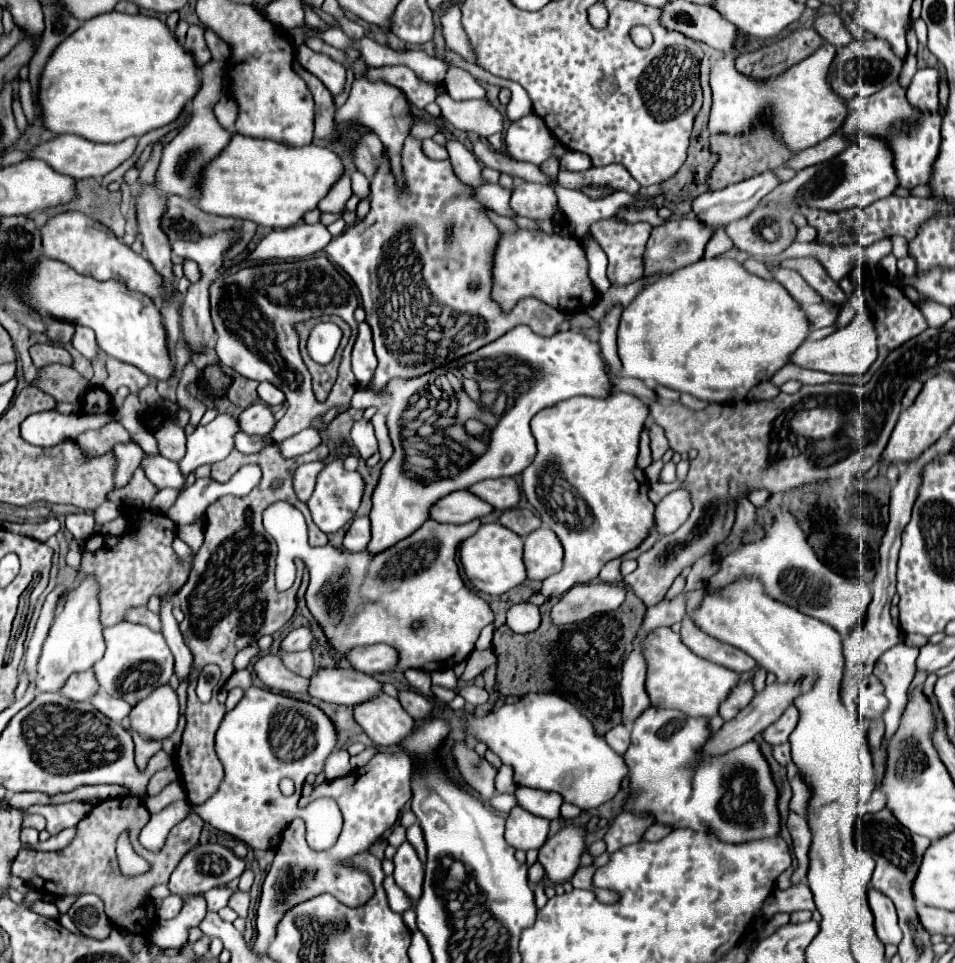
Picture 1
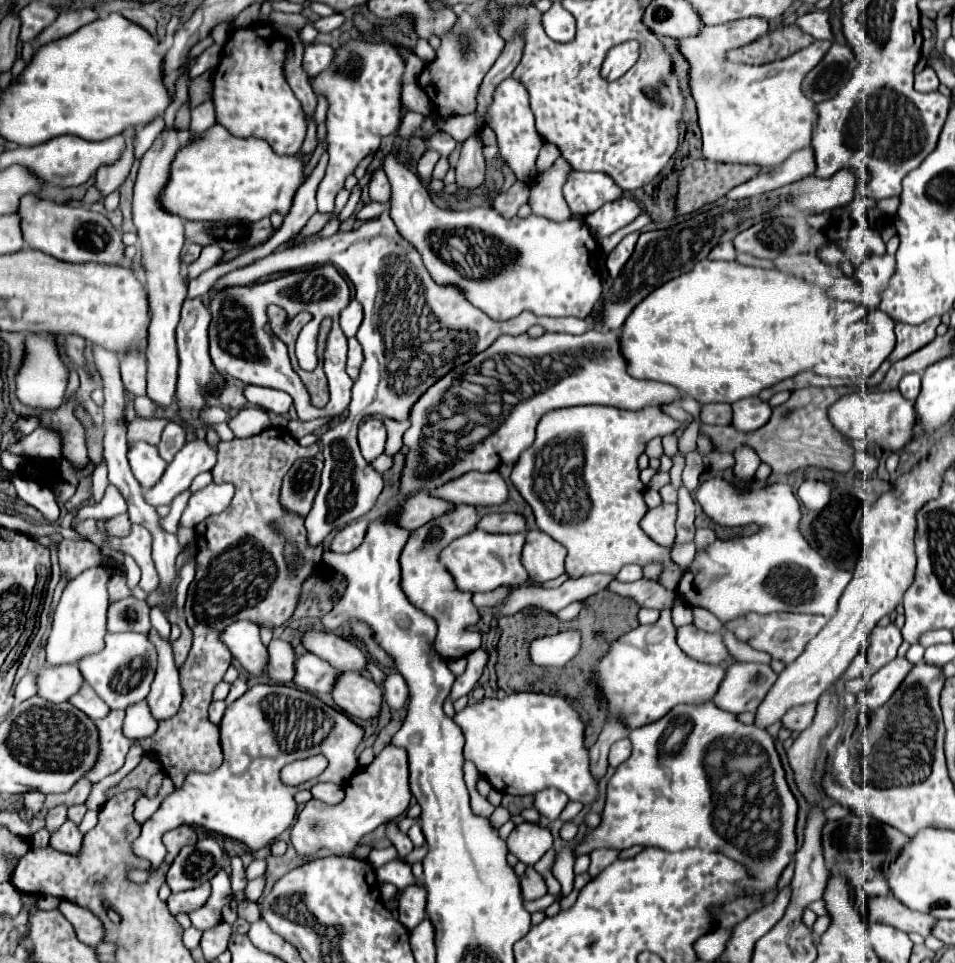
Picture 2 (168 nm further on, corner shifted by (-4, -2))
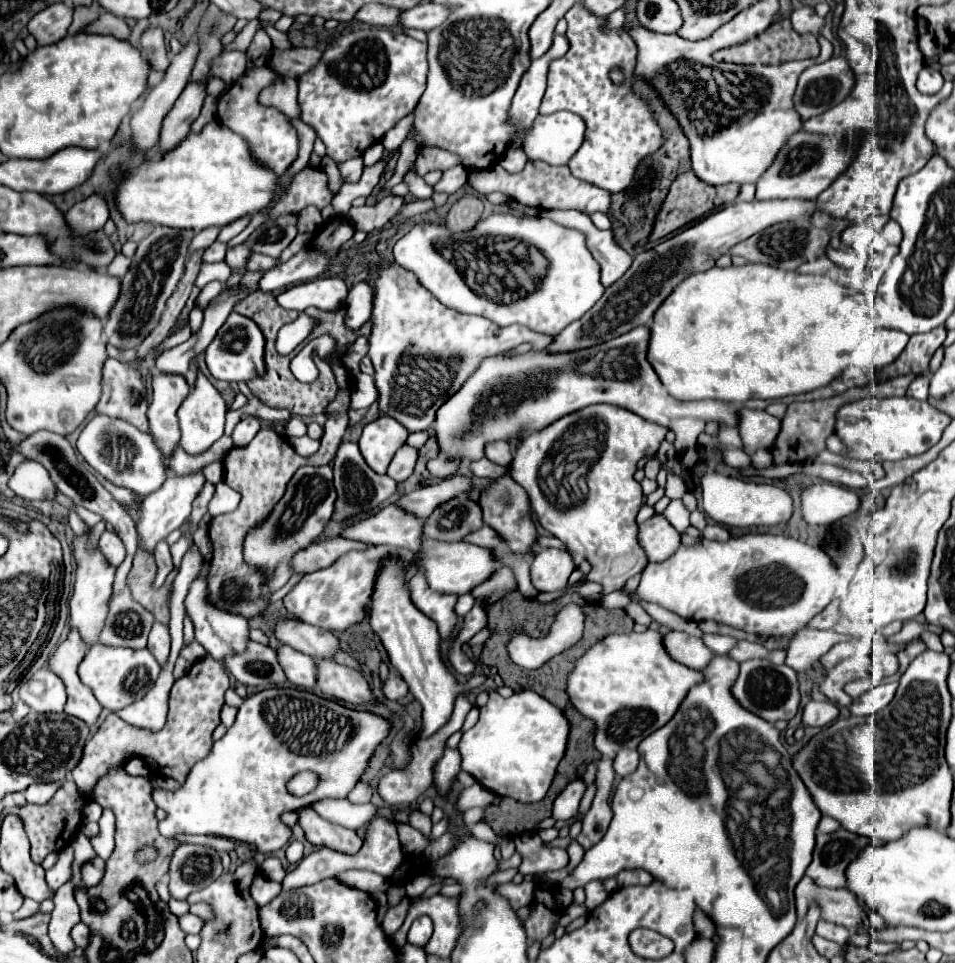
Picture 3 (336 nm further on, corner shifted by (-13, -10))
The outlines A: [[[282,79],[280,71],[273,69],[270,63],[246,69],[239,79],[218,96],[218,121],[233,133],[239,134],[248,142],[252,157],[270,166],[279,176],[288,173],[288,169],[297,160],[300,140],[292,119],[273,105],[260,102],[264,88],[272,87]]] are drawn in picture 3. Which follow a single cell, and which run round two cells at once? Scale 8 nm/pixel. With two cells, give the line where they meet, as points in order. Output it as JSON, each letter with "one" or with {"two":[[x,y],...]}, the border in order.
{"A":"one"}

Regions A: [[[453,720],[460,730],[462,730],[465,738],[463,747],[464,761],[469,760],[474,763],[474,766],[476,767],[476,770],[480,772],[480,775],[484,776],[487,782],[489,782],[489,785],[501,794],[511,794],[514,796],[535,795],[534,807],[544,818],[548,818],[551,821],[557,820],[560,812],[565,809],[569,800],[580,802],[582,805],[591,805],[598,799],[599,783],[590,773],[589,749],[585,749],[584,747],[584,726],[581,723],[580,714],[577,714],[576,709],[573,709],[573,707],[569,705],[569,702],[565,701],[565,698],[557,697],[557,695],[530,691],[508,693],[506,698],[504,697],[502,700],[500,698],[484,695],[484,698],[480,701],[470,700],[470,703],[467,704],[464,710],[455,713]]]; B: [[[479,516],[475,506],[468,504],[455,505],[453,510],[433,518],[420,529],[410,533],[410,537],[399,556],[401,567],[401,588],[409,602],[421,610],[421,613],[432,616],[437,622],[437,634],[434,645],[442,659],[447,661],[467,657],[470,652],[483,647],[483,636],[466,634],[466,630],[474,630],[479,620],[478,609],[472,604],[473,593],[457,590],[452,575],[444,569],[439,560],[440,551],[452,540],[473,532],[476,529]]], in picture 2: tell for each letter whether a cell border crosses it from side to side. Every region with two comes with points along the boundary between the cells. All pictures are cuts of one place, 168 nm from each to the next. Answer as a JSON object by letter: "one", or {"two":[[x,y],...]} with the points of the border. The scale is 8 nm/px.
{"A":{"two":[[535,795],[544,787],[552,786],[559,789],[569,799]]},"B":"one"}

